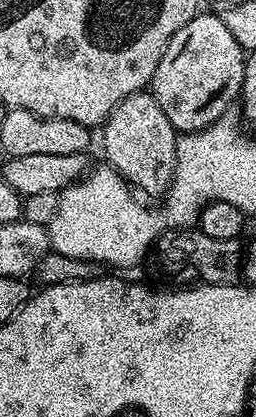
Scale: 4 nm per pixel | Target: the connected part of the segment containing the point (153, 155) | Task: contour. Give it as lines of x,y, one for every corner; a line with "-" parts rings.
147,91
129,95
108,115
101,126
101,132
106,164
116,169
123,180
140,194
143,192
156,199
162,198
175,177
177,130
173,123
169,123
165,111
157,107
157,99

